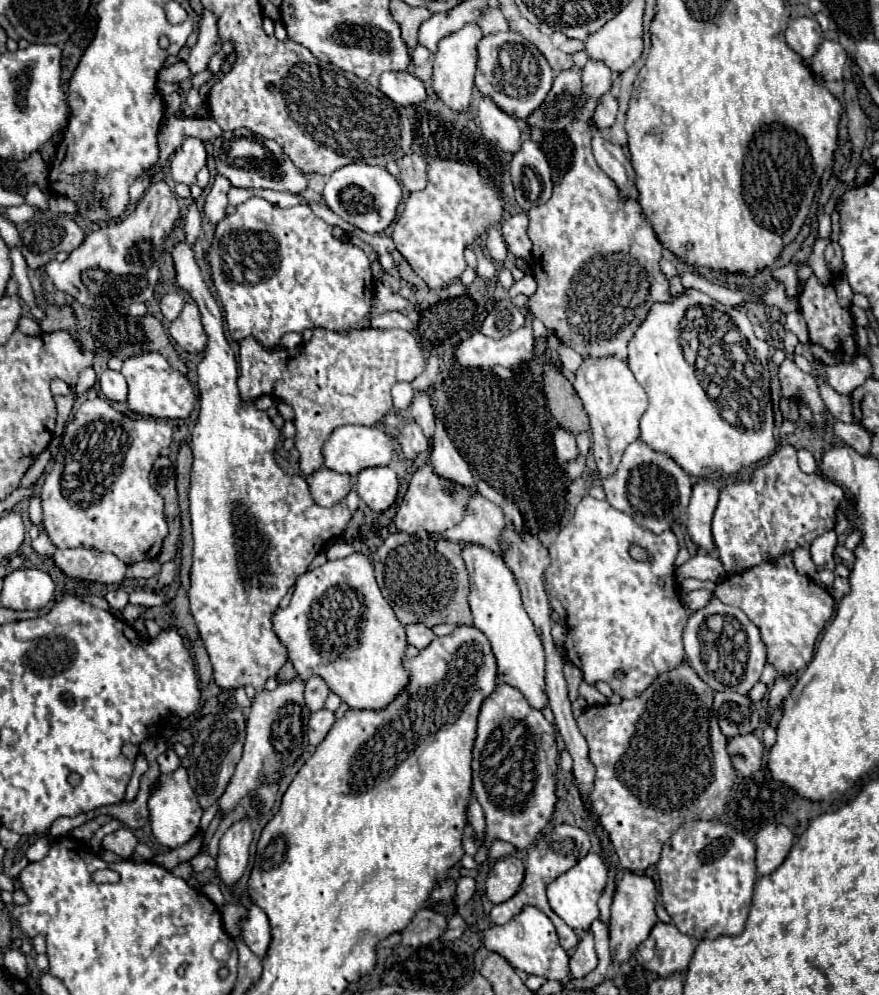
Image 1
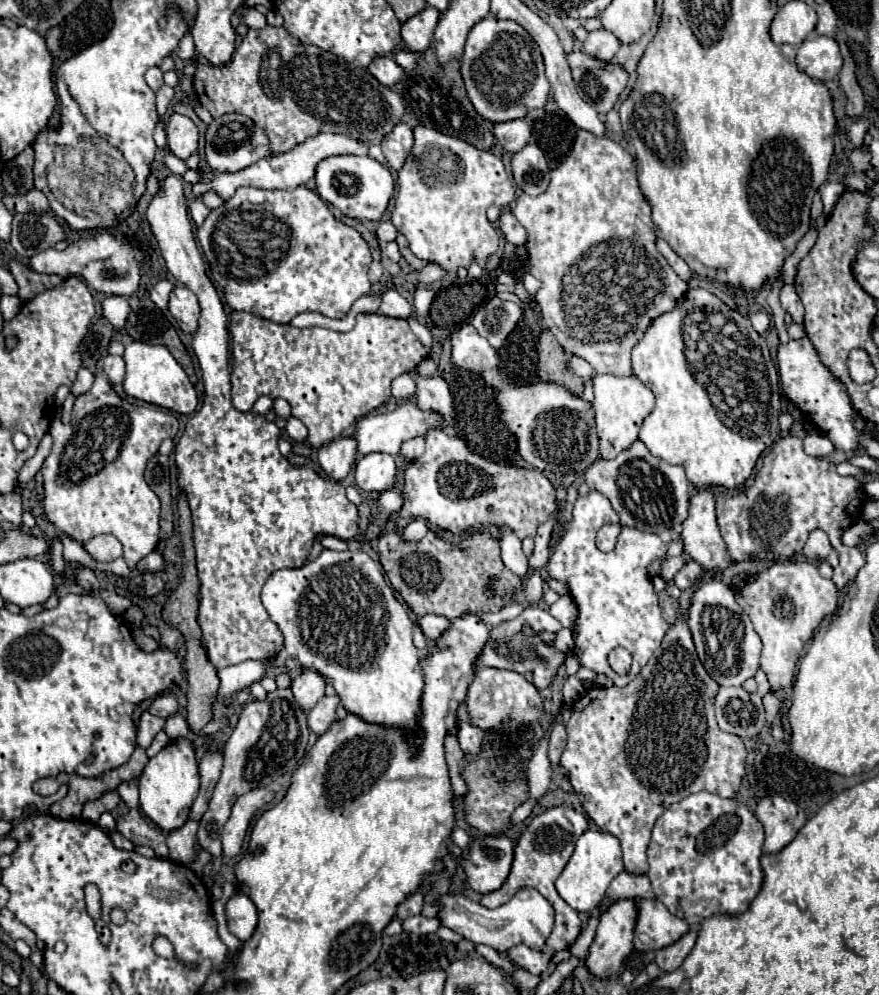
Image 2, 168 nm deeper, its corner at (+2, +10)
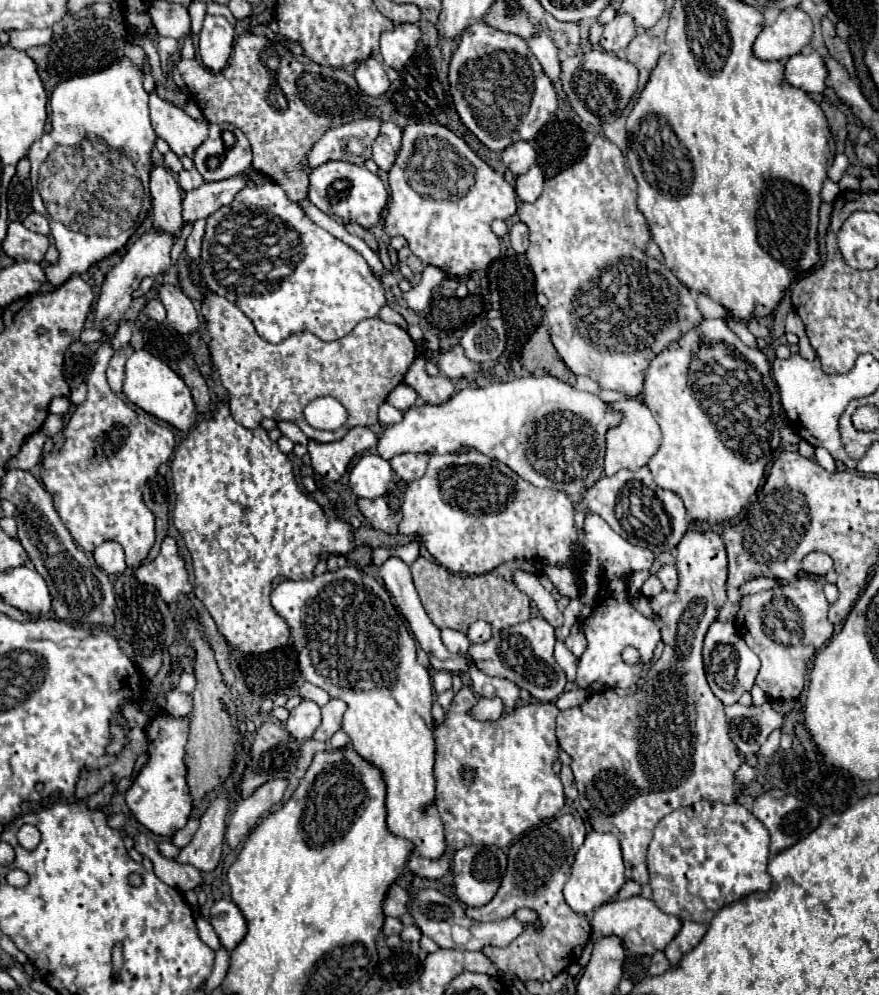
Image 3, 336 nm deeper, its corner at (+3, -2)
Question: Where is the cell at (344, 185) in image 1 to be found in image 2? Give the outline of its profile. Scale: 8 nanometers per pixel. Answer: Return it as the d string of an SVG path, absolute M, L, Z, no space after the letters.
M329 156L317 164L317 174L315 174L315 184L319 196L337 206L345 216L357 218L357 220L371 220L377 222L387 210L389 198L393 194L395 182L383 164L369 156Z

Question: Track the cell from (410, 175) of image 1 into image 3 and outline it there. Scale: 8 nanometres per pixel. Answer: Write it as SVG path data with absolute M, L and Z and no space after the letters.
M382 122L380 134L372 146L372 160L384 172L388 172L400 152L400 144L402 144L402 130L392 122Z

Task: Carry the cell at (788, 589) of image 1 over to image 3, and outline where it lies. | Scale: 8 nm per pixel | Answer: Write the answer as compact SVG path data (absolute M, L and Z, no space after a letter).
M800 578L790 584L780 584L766 592L742 598L736 626L746 644L758 654L762 662L756 684L770 700L798 698L804 690L808 662L834 632L834 626L828 620L828 606L830 604L824 596L822 584L812 578Z

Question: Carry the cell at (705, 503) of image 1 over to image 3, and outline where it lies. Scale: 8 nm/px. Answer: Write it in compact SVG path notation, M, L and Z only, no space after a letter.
M694 528L688 530L684 534L684 538L680 540L680 544L676 546L676 566L680 572L680 586L676 592L660 592L658 596L650 598L650 606L652 610L658 614L658 622L660 622L660 632L662 632L662 642L664 642L664 652L660 656L660 660L648 670L646 678L644 678L644 686L640 692L636 692L634 696L618 696L614 690L604 690L604 692L596 692L590 694L588 700L576 708L564 710L558 714L558 726L556 726L556 736L558 736L558 744L560 748L572 758L572 772L574 772L574 780L576 780L576 788L578 788L578 798L582 808L588 814L588 820L592 824L592 828L596 832L608 832L614 834L620 840L622 846L622 854L624 854L624 866L626 866L626 878L634 880L638 884L646 884L648 882L648 870L646 870L646 850L648 844L652 840L652 830L656 826L656 822L660 818L664 818L666 814L682 808L682 806L690 806L694 802L700 800L718 800L724 804L732 804L736 802L736 798L742 794L744 786L736 780L736 772L742 766L742 758L738 754L738 748L732 744L730 736L728 736L728 728L726 728L726 720L724 720L724 704L720 704L720 700L716 700L716 696L712 696L712 690L708 688L706 682L706 674L704 674L704 664L702 664L702 640L704 634L708 630L708 626L716 620L718 610L722 608L722 604L726 602L726 578L728 578L728 568L726 568L726 550L724 550L724 542L720 538L718 532L714 530L702 530L702 528Z

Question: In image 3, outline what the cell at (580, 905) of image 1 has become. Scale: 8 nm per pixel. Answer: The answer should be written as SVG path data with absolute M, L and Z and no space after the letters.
M590 832L584 844L580 846L580 850L576 852L570 880L564 886L566 904L574 912L586 916L594 912L594 908L600 908L600 904L606 904L608 900L612 900L622 888L622 884L624 884L624 864L622 864L620 842L612 834Z

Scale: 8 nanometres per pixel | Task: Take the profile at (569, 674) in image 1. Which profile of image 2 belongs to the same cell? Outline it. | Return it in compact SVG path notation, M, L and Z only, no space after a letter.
M561 718L555 722L555 728L553 728L553 732L551 732L551 738L549 738L549 760L555 764L555 766L559 766L559 770L561 770L561 774L563 774L563 778L567 778L567 772L565 772L565 768L561 766L561 762L559 762L559 758L561 758L561 752L563 752L563 748L565 748L565 736L567 736L567 730L565 730L565 726L561 724Z

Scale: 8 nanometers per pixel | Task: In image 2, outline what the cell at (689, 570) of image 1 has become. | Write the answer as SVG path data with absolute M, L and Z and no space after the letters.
M685 554L683 556L677 556L677 558L667 558L663 562L663 566L661 566L661 574L659 576L665 578L665 580L671 580L675 576L677 568L681 568L681 564L685 564L685 560L689 560Z

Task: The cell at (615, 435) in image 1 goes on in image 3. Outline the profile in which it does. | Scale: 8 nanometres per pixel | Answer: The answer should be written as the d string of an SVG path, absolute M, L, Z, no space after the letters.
M618 400L618 402L610 402L608 404L610 410L620 412L622 414L622 422L618 426L608 428L606 432L606 462L604 462L604 472L608 476L616 474L622 468L628 470L638 470L644 464L648 464L650 456L658 450L660 446L660 428L652 416L652 412L648 410L648 406L640 400Z

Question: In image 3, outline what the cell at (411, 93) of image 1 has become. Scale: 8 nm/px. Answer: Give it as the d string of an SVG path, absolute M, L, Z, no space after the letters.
M368 58L366 62L358 64L354 70L354 78L360 90L366 92L368 96L382 96L390 88L384 64L378 58Z

